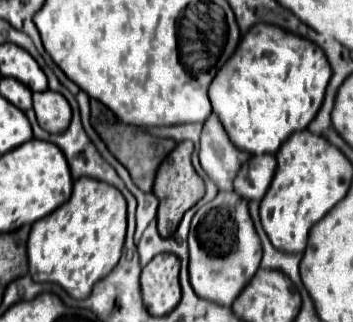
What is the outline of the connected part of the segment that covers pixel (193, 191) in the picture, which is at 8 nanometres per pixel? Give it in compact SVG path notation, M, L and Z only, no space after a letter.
M181 141L177 143L177 147L165 157L165 161L161 163L157 177L155 177L155 185L153 185L153 193L159 199L159 211L157 211L157 225L159 225L159 235L161 237L171 237L177 231L177 225L181 223L185 211L189 211L199 199L203 199L205 195L205 185L203 179L195 173L193 165L191 165L191 153L193 153L193 143L191 141Z

